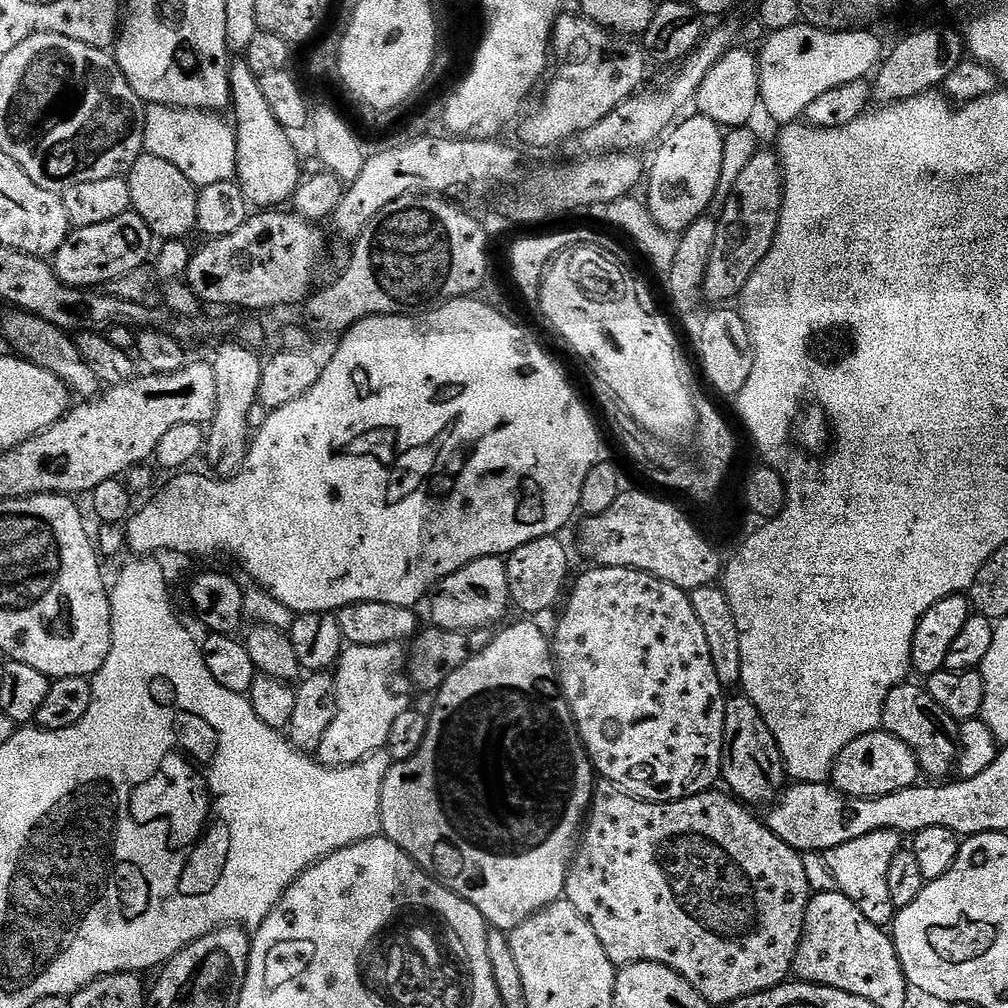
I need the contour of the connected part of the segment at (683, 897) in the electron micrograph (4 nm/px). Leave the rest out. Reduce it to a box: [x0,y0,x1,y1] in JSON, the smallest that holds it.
[564,790,810,1006]

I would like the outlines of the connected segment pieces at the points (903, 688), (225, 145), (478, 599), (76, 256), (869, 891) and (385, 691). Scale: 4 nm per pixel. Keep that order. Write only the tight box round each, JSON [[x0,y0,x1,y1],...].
[[881,682,957,766],[144,104,236,189],[431,556,510,634],[54,211,154,290],[825,832,902,916],[316,644,410,768]]

